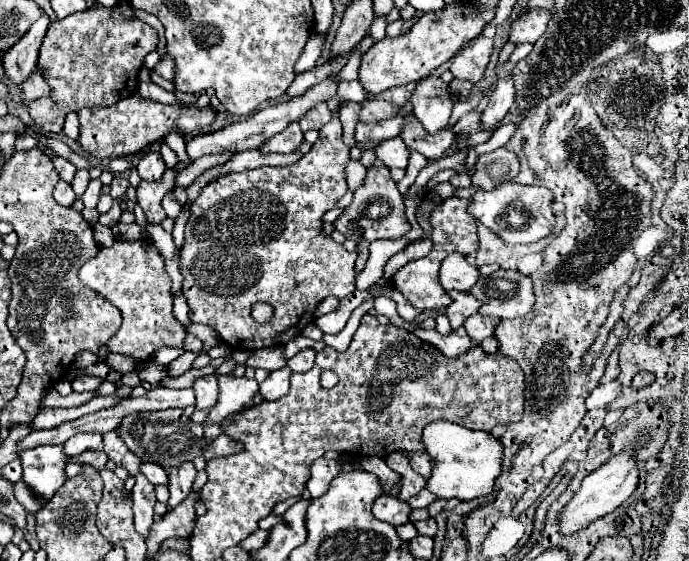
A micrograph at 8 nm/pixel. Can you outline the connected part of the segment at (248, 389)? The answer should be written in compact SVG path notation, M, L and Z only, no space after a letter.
M217 375L219 381L219 399L211 407L205 425L221 423L231 411L245 409L253 405L253 395L259 391L259 385L255 379L247 377L231 377L231 375Z

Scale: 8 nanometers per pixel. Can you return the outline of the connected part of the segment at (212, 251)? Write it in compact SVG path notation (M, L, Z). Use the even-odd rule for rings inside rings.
M339 109L319 131L317 143L303 159L291 167L257 167L241 173L223 175L205 185L191 205L191 215L181 247L183 295L189 305L189 319L215 329L223 343L233 349L253 349L255 341L275 341L289 327L303 329L313 321L315 307L329 295L339 299L355 291L355 253L337 245L329 235L321 235L321 217L335 201L345 195L345 165L349 147L341 139ZM257 301L271 303L275 315L269 323L259 325L251 317L251 305Z

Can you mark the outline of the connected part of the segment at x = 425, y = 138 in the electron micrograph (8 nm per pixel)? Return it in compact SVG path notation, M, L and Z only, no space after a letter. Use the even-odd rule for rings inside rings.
M399 107L397 115L401 115L405 119L405 125L401 129L401 139L405 141L405 145L413 151L419 151L429 161L441 159L443 153L449 149L449 145L455 139L455 133L451 131L451 127L447 127L435 135L427 133L423 129L423 125L419 123L419 119L413 115L413 111L407 107Z

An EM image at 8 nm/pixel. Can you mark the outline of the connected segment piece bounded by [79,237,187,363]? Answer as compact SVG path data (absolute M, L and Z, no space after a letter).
M149 237L139 241L115 239L111 247L101 247L79 271L79 279L121 311L123 325L107 343L109 353L121 353L143 363L161 347L183 347L185 327L173 317L171 279L163 269L163 257Z

